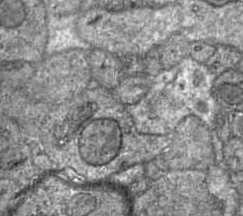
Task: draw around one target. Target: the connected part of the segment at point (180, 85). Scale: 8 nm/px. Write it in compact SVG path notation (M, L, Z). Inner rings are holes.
M185 56L171 69L162 69L150 79L147 93L135 104L125 105L136 130L141 134L171 136L177 125L187 116L196 116L211 130L215 164L224 165L224 143L214 132L214 121L220 106L212 96L212 86L217 75L205 63Z

